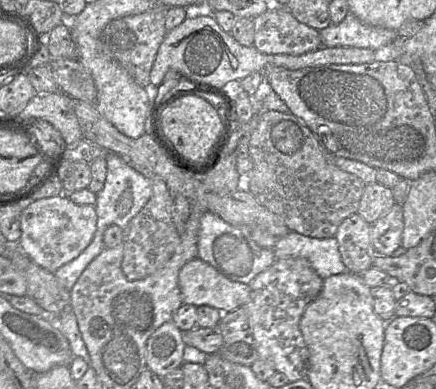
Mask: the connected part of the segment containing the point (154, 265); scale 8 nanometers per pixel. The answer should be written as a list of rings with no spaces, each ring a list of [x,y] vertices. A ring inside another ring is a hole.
[[[132,161],[129,164],[152,183],[152,194],[148,202],[131,219],[127,228],[123,229],[124,251],[121,269],[128,280],[139,280],[155,273],[167,263],[179,244],[180,236],[171,218],[171,199],[165,181]]]

